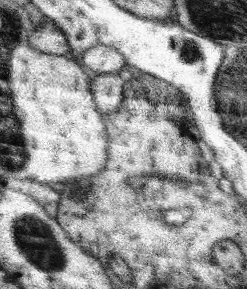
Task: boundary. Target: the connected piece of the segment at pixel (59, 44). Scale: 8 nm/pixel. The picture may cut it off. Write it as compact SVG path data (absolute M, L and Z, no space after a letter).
M49 16L31 35L33 48L47 54L70 55L73 50L69 37L62 28Z

